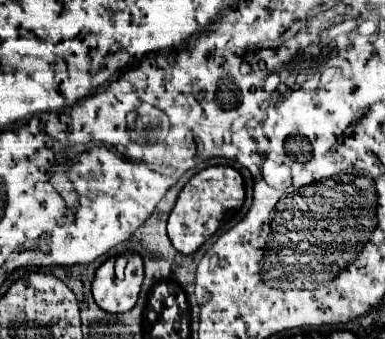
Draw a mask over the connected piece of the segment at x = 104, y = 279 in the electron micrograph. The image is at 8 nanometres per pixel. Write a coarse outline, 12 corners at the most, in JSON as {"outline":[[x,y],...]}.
{"outline":[[128,253],[126,277],[114,277],[110,257],[92,281],[106,313],[136,305],[144,279],[142,259]]}

